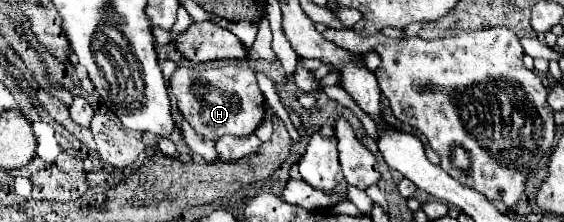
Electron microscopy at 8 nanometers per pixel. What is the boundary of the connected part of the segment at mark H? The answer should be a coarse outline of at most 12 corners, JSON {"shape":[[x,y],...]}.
{"shape":[[178,67],[178,111],[198,135],[254,133],[266,113],[254,69]]}

